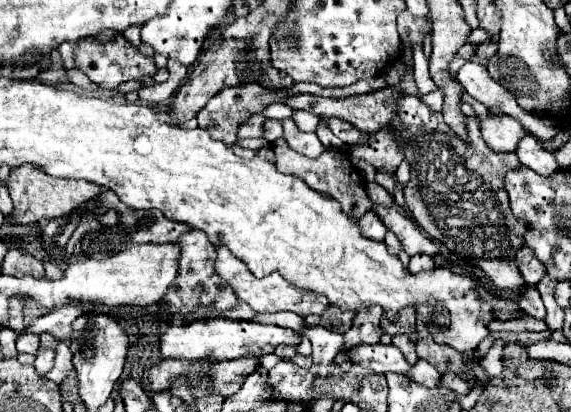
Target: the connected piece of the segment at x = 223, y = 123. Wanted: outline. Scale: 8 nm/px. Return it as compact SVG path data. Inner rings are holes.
M301 82L301 84L295 84L295 88L291 90L267 90L263 88L261 84L245 84L245 86L237 86L237 88L225 88L223 92L219 92L217 96L213 96L207 106L197 114L197 120L199 120L199 128L207 130L211 138L215 140L221 140L221 142L227 142L229 146L237 142L237 128L241 126L243 120L247 120L251 114L261 114L265 106L277 102L277 100L283 100L283 98L289 98L289 96L295 96L295 94L319 94L323 96L323 92L327 92L327 88L323 86L317 86L317 84L307 84L307 82Z

